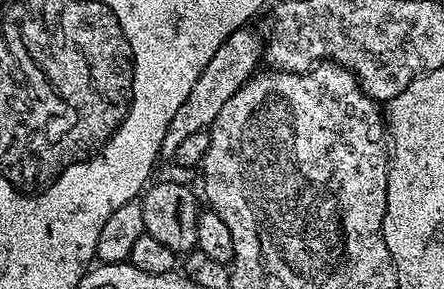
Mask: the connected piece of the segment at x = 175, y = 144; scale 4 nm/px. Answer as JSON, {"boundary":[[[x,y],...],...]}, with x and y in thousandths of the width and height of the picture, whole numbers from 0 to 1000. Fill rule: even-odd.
{"boundary":[[[545,97],[520,111],[520,125],[511,125],[511,138],[493,152],[493,166],[484,166],[484,194],[475,194],[466,235],[457,235],[448,277],[430,304],[430,332],[421,332],[403,388],[385,401],[385,429],[376,429],[376,457],[367,471],[360,543],[387,550],[394,522],[403,516],[403,498],[421,471],[468,450],[484,401],[493,401],[502,360],[511,360],[511,346],[520,346],[520,332],[529,332],[529,318],[538,318],[538,304],[547,304],[547,291],[581,253],[590,215],[592,131],[586,114],[579,121],[570,97]]]}

